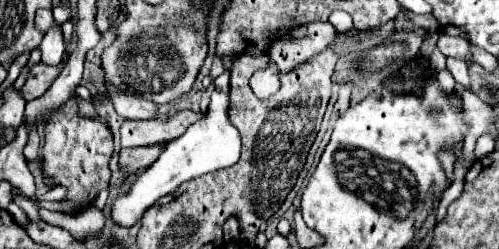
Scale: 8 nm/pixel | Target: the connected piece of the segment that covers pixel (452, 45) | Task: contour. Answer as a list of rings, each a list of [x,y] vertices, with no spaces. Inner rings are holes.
[[[441,33],[439,37],[439,43],[437,43],[439,51],[445,55],[445,57],[455,57],[455,59],[463,59],[467,61],[467,65],[471,65],[471,51],[469,51],[469,43],[465,39],[459,39],[459,37],[449,37],[445,33]]]

